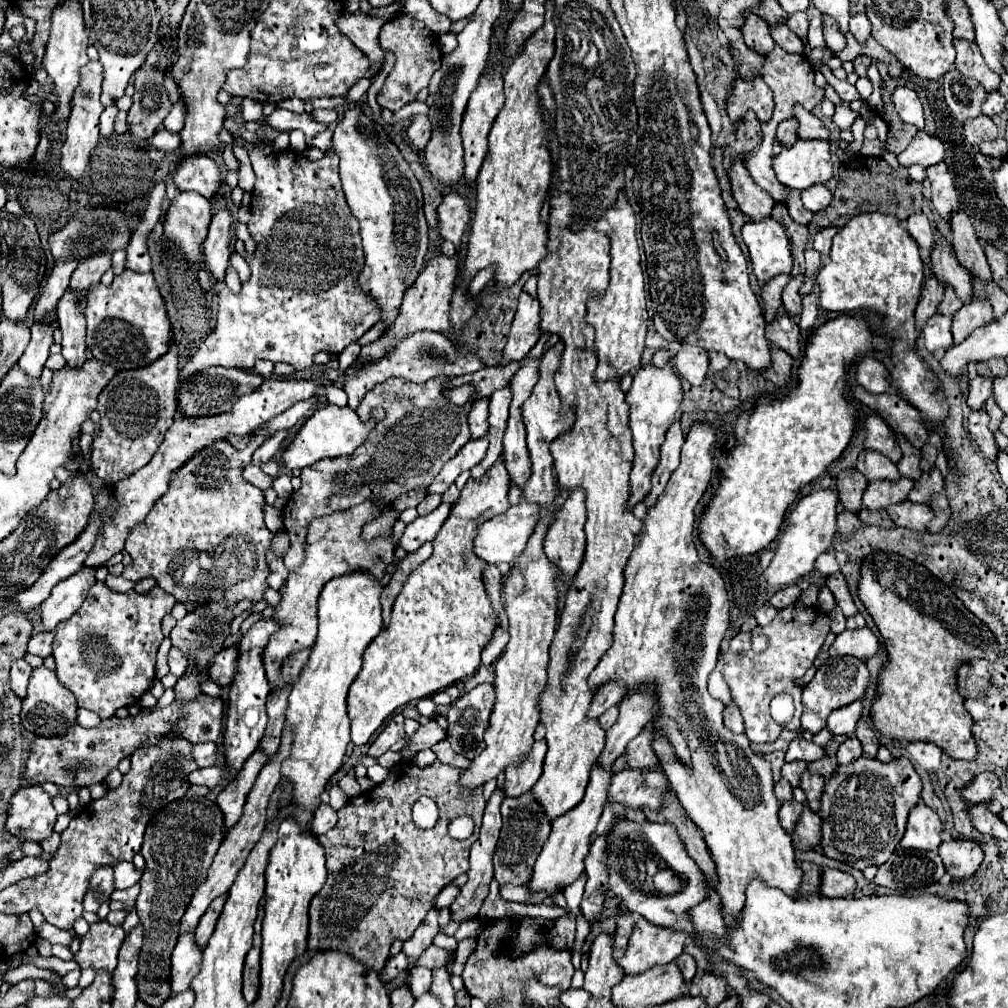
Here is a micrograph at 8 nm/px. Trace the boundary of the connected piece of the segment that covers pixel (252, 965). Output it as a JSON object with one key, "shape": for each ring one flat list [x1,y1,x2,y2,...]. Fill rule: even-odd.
{"shape":[[252,947,244,965,244,999,248,1003,256,1001,260,991,260,947]]}

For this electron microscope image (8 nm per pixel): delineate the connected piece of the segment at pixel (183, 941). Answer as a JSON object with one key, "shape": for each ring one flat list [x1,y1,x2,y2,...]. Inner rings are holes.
{"shape":[[194,931,180,935,178,949,174,949,174,953,172,953,172,977,170,977,172,995,190,987,192,977,196,977,196,973,200,971,202,953,204,953,204,949,200,945,196,945]]}

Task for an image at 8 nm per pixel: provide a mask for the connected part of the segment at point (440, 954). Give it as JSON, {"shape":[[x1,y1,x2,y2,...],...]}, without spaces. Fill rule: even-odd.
{"shape":[[430,945,422,955,420,955,420,961,416,961,416,965,424,965,428,969,434,969,434,967,440,967,440,965,446,965,448,961,448,953,436,945]]}

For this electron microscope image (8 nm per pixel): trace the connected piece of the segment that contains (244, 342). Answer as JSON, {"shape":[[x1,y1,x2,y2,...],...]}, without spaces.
{"shape":[[254,147,250,151,250,161,256,173,256,183,252,191,252,217,248,221,248,231,258,247,254,255,248,255,244,251,244,243,238,239,234,249,248,261,252,277,242,283,242,291,238,295,230,289,220,289,216,329,186,361,180,381,186,381,192,373,208,367,252,369,258,359,268,359,272,363,284,361,296,371,302,371,312,365,314,355,320,351,340,355,344,347,360,339,380,319,376,301,372,301,372,297,368,297,358,283,360,269,364,267,364,251,358,233,360,225,350,215,352,211,344,201,338,175,338,157,326,155,320,161,310,161,296,151,264,155,262,149]]}

